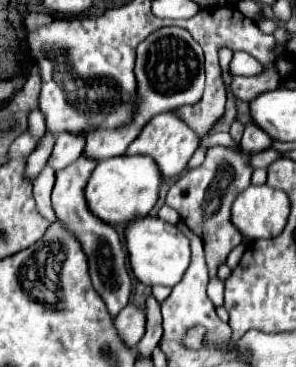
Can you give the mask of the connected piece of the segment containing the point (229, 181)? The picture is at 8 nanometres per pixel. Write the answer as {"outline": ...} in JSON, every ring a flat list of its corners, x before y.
{"outline":[[212,146,206,152,206,160,202,166,194,170,186,170,178,176,176,184,168,190,166,204,174,208,184,224,202,238,204,252,206,252,206,264,210,276,216,276,216,268,226,262,226,256,232,248,236,248,242,242,242,234,238,228,230,222,230,208,236,200,236,196,250,186,250,178,254,168,250,166,252,154,238,148,228,146]]}

